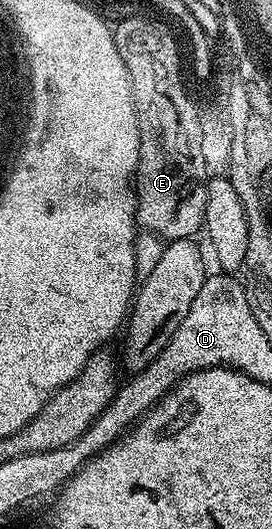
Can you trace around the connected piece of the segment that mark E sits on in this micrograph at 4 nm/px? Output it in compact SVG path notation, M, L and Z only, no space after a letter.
M128 17L115 23L112 39L126 64L140 133L140 163L134 179L136 220L161 240L192 238L201 233L208 199L200 114L184 87L175 40L144 18Z

